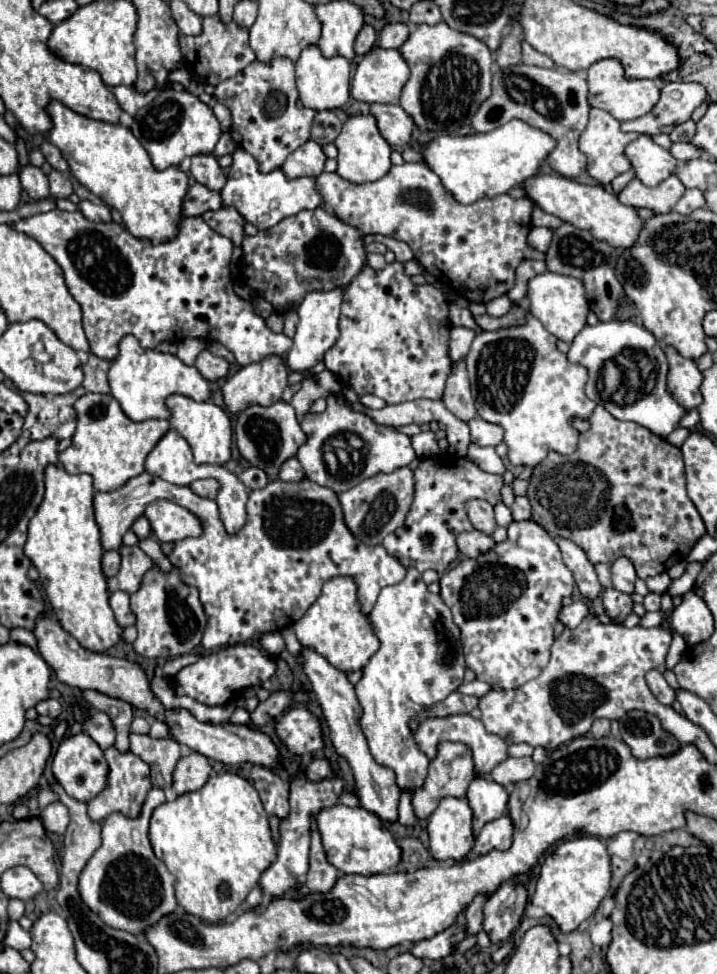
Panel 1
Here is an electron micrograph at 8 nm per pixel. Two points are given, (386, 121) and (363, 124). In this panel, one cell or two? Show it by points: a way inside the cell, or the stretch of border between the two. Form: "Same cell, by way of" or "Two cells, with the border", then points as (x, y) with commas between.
Two cells, with the border (370, 113), (372, 117), (375, 117), (381, 136), (394, 149)

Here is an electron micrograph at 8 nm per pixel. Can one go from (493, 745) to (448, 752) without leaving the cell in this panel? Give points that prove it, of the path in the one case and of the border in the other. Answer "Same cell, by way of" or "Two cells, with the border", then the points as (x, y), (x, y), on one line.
Two cells, with the border (430, 761), (434, 760), (437, 757), (439, 744), (442, 744), (446, 741), (462, 742), (471, 749), (474, 762), (474, 771), (476, 776)

